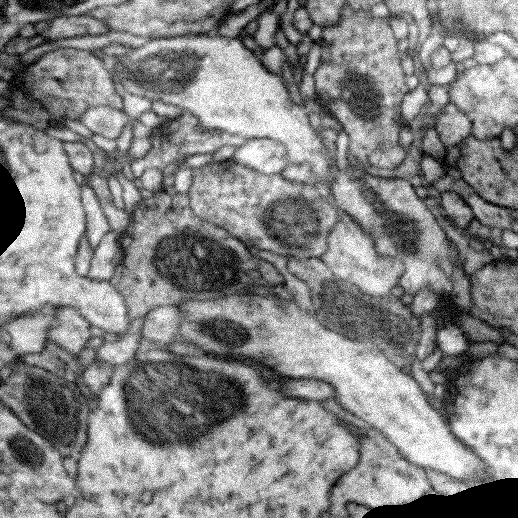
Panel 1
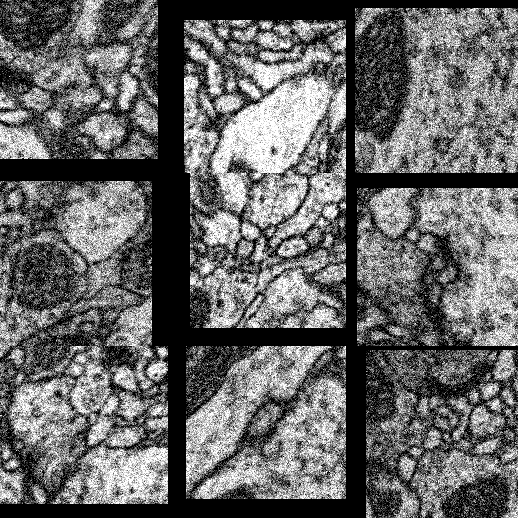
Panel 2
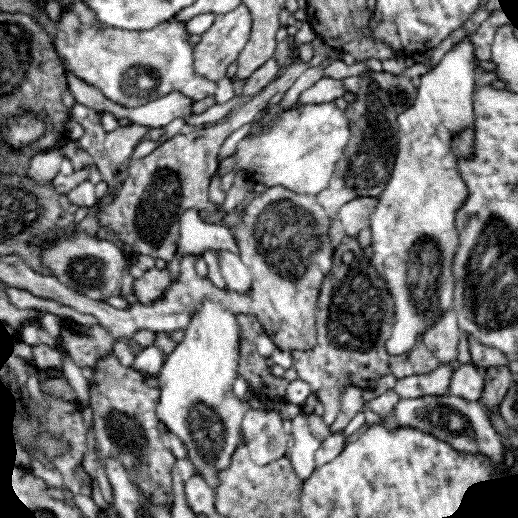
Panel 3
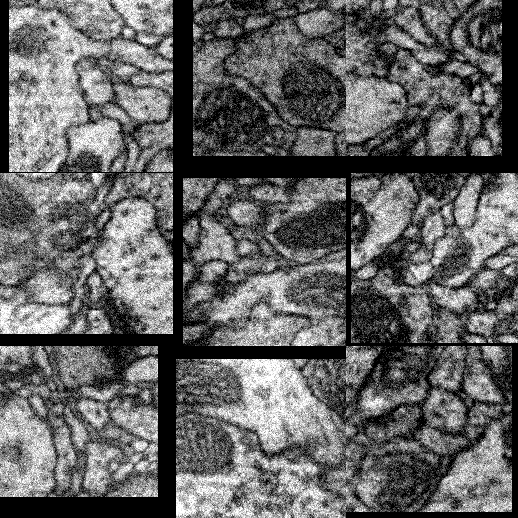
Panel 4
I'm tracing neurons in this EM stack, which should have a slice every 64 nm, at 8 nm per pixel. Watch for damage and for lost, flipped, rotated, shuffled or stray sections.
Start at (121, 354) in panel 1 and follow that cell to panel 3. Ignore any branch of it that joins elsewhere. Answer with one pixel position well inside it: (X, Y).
(465, 356)

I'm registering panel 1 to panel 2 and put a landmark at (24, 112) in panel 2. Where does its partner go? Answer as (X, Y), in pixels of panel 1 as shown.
(87, 264)

